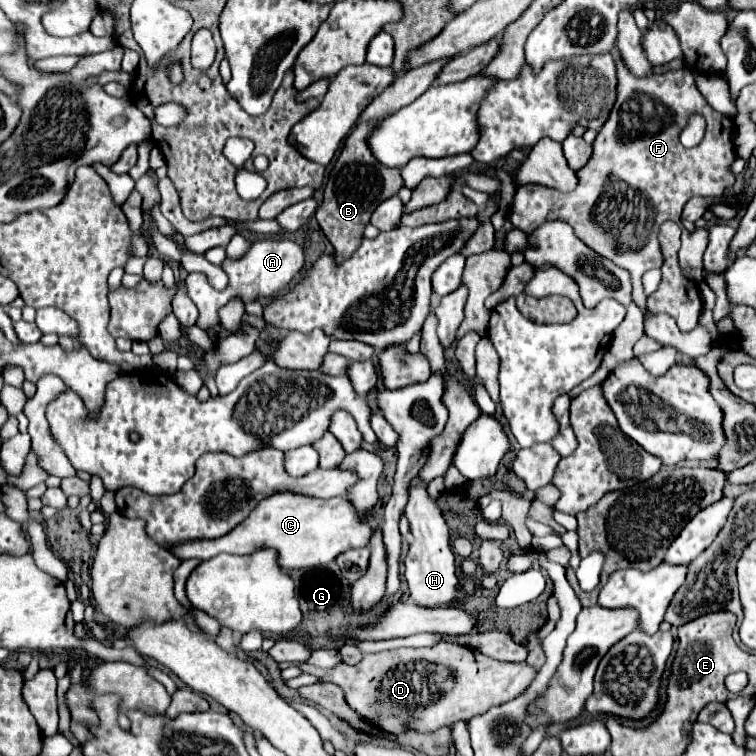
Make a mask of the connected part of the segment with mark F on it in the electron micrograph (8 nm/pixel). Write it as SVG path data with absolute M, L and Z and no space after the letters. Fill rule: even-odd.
M617 54L615 64L619 80L617 98L607 122L593 142L591 160L577 172L579 186L569 194L541 184L519 186L509 218L511 224L525 234L533 232L547 220L569 222L583 244L631 274L631 298L643 310L645 334L663 346L675 346L689 358L697 358L711 350L707 329L697 325L693 332L685 333L677 328L671 316L664 313L650 315L646 309L647 296L643 294L641 276L645 270L663 264L657 232L665 220L679 224L687 200L693 196L723 196L725 188L733 186L735 174L731 172L731 164L737 154L731 136L735 124L731 116L721 114L707 104L689 70L665 72L665 78L655 88L655 74L649 78L631 76ZM693 114L705 118L707 132L699 146L683 148L679 136Z

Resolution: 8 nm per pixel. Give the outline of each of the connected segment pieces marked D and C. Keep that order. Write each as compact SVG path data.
M457 644L365 654L357 666L339 664L333 670L321 670L307 662L301 664L301 668L303 672L319 676L323 682L341 686L345 700L353 710L373 726L393 734L401 734L405 728L433 732L451 726L457 720L467 722L469 718L487 712L491 706L517 698L537 676L537 670L527 662L499 662Z
M275 492L263 498L247 520L239 522L227 536L215 540L193 540L175 546L171 552L179 560L199 558L209 560L217 554L251 554L259 548L277 548L279 566L285 570L293 568L317 568L327 566L341 552L351 548L365 548L373 532L381 526L377 516L363 516L347 498L331 498L319 500L311 496L303 496L297 492Z

